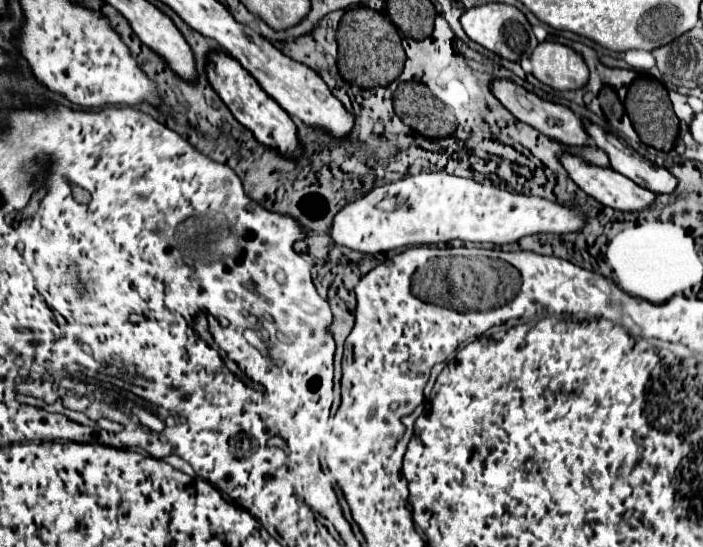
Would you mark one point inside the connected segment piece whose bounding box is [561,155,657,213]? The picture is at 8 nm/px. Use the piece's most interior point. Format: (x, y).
(607, 186)

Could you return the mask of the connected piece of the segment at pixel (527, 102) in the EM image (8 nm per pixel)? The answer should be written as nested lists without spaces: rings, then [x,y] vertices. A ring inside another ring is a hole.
[[[499,79],[499,81],[493,81],[491,85],[491,91],[495,91],[495,97],[523,123],[535,127],[539,133],[547,135],[549,139],[557,141],[557,143],[563,143],[563,145],[569,145],[569,147],[585,147],[591,143],[591,137],[589,133],[585,131],[585,125],[583,121],[567,107],[563,105],[557,105],[557,103],[549,103],[549,101],[543,101],[539,99],[537,95],[525,91],[523,87],[507,81],[507,79]]]

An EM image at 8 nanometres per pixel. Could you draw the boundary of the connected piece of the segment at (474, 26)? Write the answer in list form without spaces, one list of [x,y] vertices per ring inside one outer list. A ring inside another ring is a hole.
[[[487,3],[487,5],[467,9],[461,15],[461,25],[471,41],[475,41],[481,47],[485,47],[487,51],[493,51],[499,57],[503,57],[507,61],[515,61],[515,63],[519,63],[521,59],[529,59],[533,49],[539,43],[533,35],[533,29],[531,29],[527,17],[519,9],[505,5],[505,3]]]

